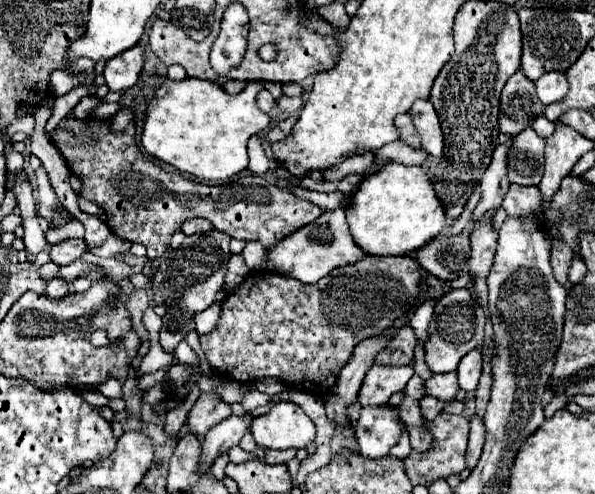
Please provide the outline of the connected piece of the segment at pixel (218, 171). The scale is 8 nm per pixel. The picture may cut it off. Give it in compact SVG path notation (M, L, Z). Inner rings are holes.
M186 79L186 81L166 81L158 87L156 97L150 101L146 109L146 123L142 131L142 147L152 155L170 163L172 167L190 173L194 177L206 181L220 181L228 179L248 167L246 143L252 135L262 133L270 127L270 115L260 111L256 105L256 95L264 89L264 83L248 83L246 89L238 95L228 95L218 83L210 83L204 79Z

